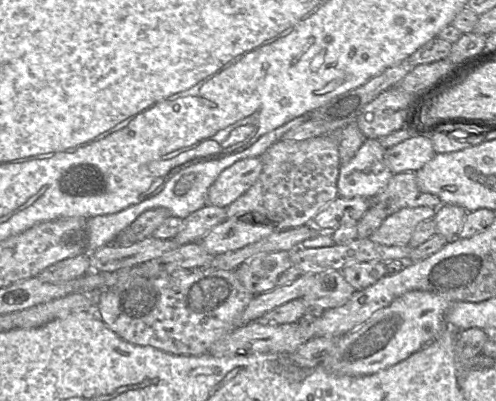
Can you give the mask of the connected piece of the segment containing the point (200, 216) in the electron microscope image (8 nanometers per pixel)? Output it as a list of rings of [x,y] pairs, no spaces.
[[[205,205],[183,219],[182,228],[173,240],[179,246],[198,242],[226,218],[226,207]]]

